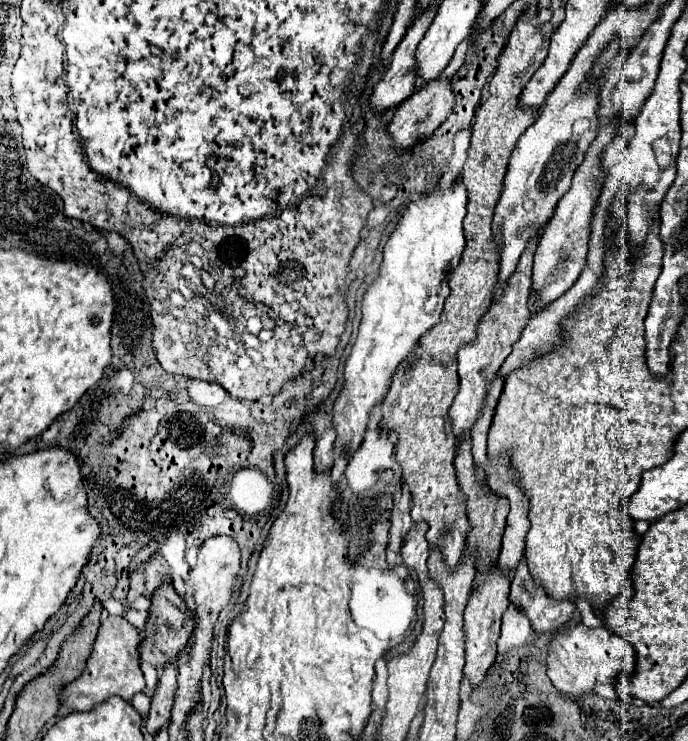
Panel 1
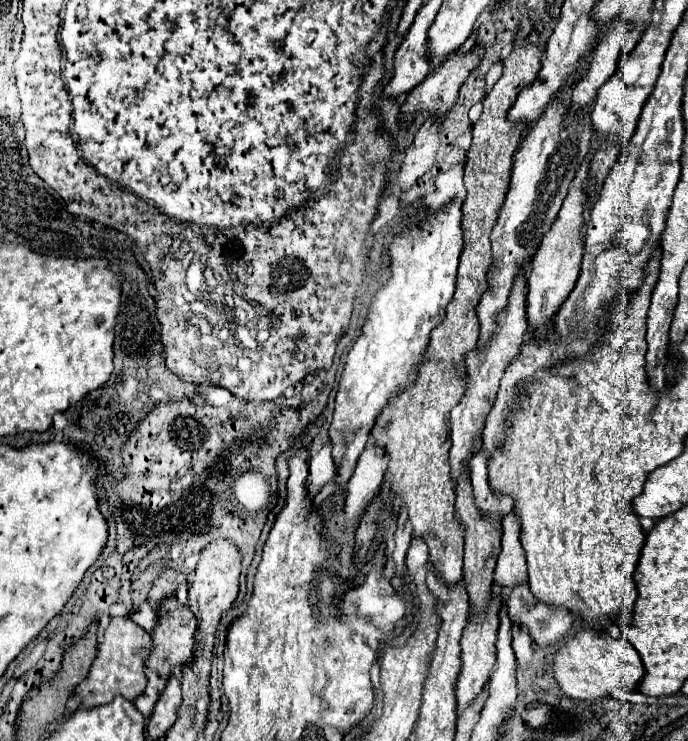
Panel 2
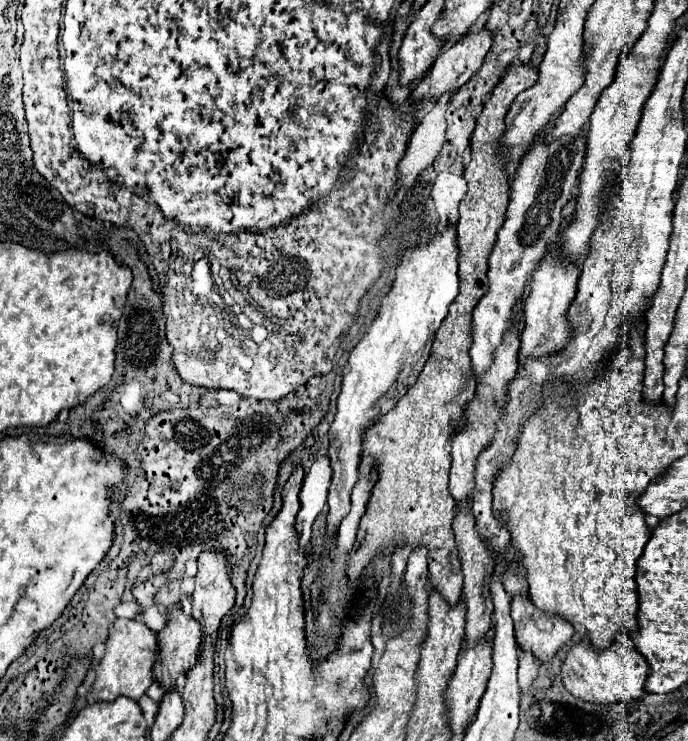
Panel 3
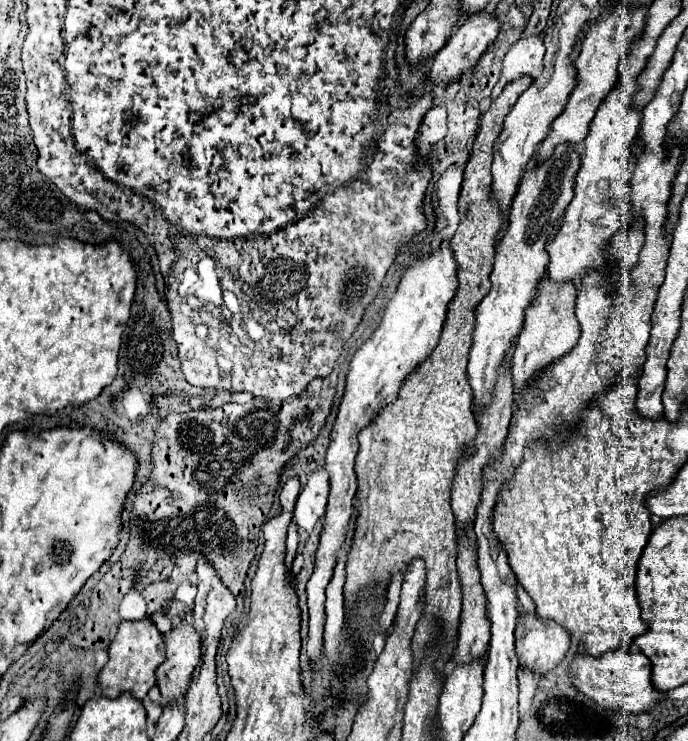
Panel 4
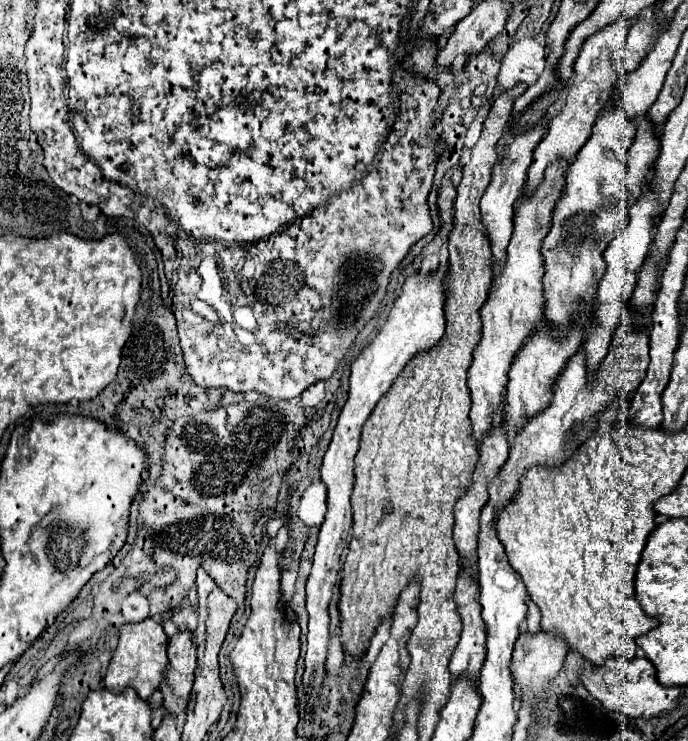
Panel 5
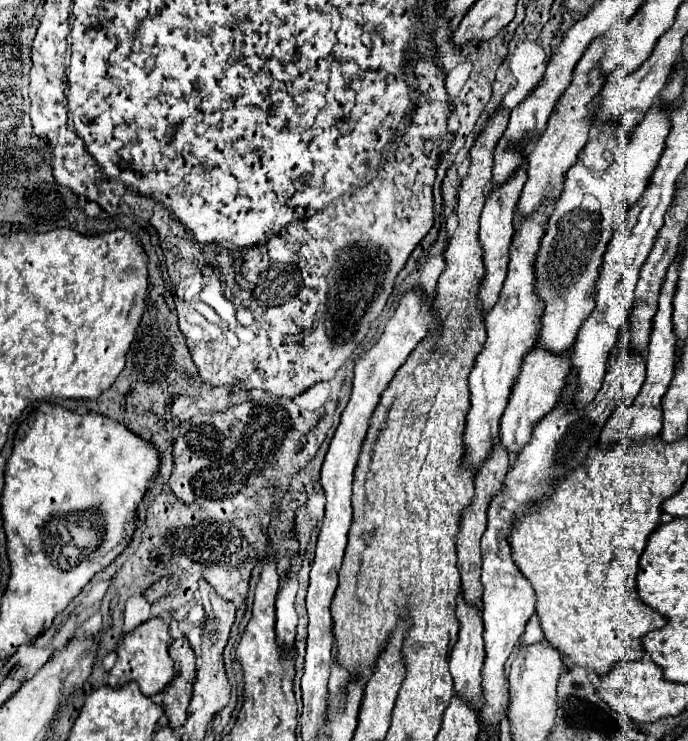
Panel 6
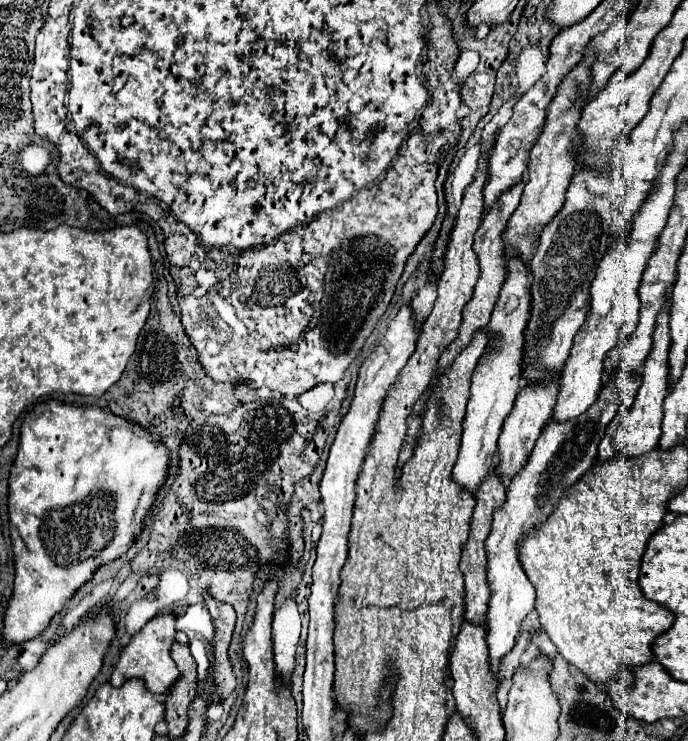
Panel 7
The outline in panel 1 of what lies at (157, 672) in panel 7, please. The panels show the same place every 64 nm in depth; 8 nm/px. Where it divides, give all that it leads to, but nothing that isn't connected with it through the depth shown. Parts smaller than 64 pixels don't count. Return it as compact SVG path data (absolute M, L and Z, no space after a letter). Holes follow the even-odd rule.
M108 616L96 636L92 656L88 658L88 668L82 672L80 680L74 680L68 684L68 688L64 688L62 702L70 704L74 712L92 710L114 694L130 702L134 694L144 690L144 674L140 670L140 642L142 634L126 618Z

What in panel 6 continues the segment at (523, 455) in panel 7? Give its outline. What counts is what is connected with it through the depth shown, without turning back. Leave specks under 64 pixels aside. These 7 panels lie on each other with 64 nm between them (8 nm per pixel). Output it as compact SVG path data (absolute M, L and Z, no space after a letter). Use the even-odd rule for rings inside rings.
M528 352L528 356L524 358L524 364L522 364L522 372L520 372L520 382L516 382L516 388L512 390L512 400L508 402L508 412L504 412L502 416L502 422L500 422L500 444L508 450L510 454L510 460L514 460L522 448L530 442L532 438L532 430L534 426L548 414L554 410L564 386L566 386L566 376L568 376L568 358L570 358L570 352L568 356L560 356L560 360L556 360L556 356L548 356L546 352Z

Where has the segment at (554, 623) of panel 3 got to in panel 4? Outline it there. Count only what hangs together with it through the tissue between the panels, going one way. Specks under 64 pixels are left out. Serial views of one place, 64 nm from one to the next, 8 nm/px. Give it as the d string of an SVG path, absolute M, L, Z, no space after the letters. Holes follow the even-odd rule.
M526 612L520 614L516 626L516 656L522 670L544 676L562 662L568 648L570 636L556 622L544 622Z

